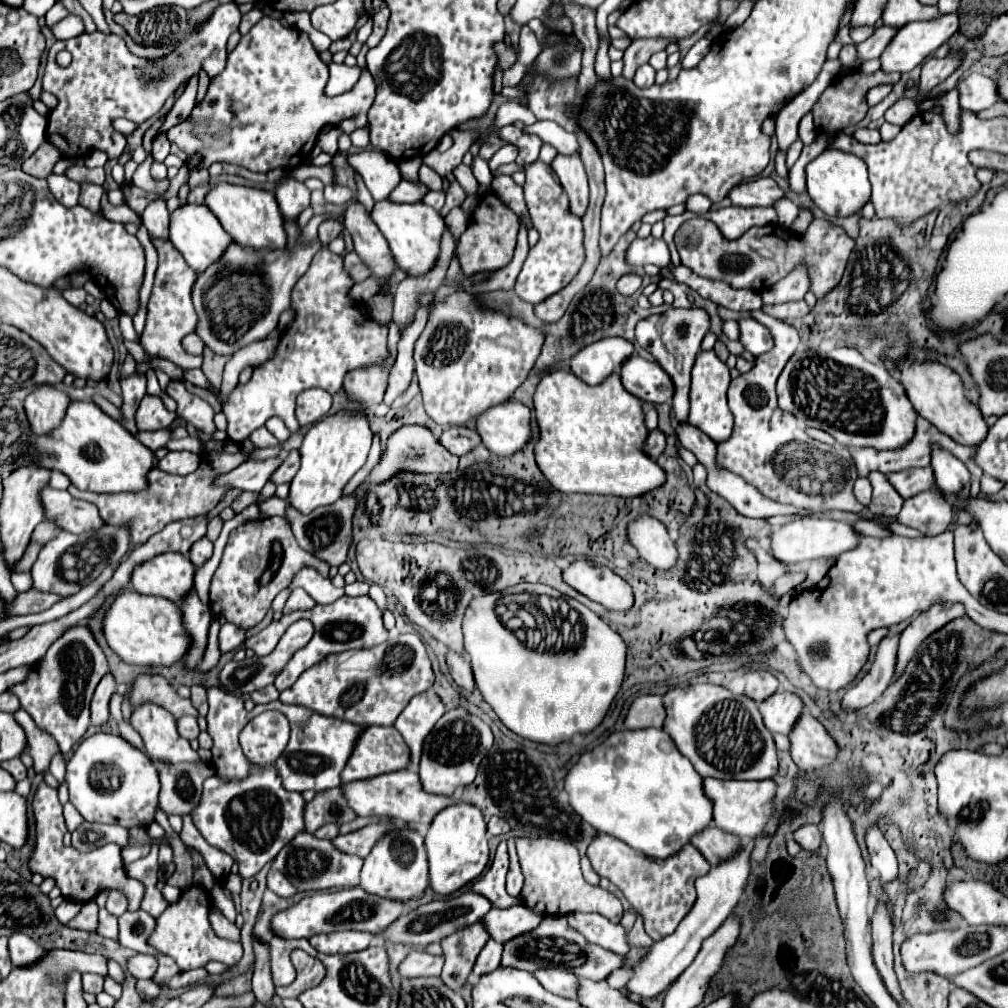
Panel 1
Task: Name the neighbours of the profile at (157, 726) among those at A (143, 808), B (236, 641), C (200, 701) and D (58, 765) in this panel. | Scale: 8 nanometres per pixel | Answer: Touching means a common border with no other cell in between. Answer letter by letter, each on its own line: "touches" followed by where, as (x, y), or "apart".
A: touches (148, 757)
B: apart
C: apart
D: apart

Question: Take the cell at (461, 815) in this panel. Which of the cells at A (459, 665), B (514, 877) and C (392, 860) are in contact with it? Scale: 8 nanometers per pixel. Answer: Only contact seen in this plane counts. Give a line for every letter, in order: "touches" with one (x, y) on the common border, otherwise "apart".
A: apart
B: apart
C: touches (427, 858)

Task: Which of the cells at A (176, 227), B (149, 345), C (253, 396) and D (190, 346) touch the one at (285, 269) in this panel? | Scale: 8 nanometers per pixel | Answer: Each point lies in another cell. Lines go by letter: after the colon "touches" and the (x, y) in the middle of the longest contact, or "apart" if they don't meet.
A: touches (216, 261)
B: touches (193, 302)
C: touches (302, 276)
D: touches (200, 338)

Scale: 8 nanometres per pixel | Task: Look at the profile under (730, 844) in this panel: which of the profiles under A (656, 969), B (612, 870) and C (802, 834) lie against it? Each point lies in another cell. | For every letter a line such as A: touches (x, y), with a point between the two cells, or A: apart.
A: touches (728, 858)
B: touches (702, 854)
C: apart

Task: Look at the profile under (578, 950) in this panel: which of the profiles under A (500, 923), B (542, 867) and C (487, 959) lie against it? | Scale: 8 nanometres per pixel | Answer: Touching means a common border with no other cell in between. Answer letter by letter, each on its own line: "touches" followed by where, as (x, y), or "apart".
A: touches (523, 932)
B: touches (553, 915)
C: touches (501, 954)

